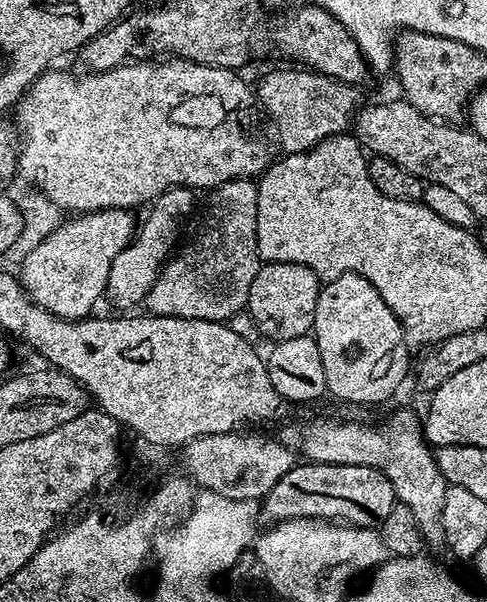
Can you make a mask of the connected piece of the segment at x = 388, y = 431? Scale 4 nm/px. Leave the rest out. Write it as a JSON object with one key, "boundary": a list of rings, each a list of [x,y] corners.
{"boundary":[[[398,409],[391,417],[386,417],[378,426],[365,425],[362,421],[337,421],[334,417],[310,417],[307,421],[294,421],[276,433],[277,440],[288,447],[299,458],[319,465],[363,465],[376,467],[392,483],[392,491],[397,504],[406,505],[414,528],[418,530],[423,542],[441,546],[445,539],[441,526],[441,511],[444,508],[444,495],[447,483],[436,467],[434,449],[428,444],[423,422],[410,409]]]}

